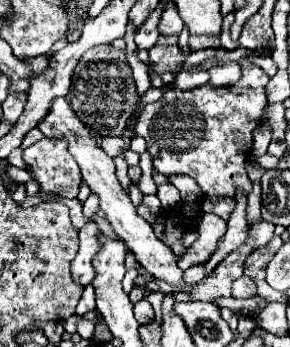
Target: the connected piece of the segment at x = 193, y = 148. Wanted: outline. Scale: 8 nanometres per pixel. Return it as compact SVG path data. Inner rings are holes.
M242 63L242 77L232 86L214 87L209 82L196 89L180 91L168 89L160 101L148 103L136 123L136 135L144 137L148 153L152 155L154 169L162 175L186 173L196 179L204 195L214 197L234 197L236 189L242 189L246 195L252 191L252 183L246 173L246 161L252 151L252 133L260 125L264 107L268 105L264 87L270 81L268 75L257 65Z

